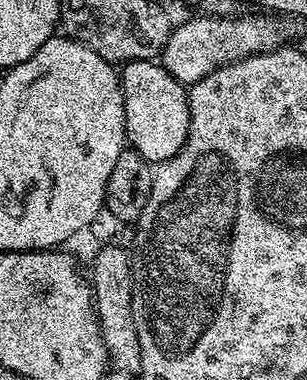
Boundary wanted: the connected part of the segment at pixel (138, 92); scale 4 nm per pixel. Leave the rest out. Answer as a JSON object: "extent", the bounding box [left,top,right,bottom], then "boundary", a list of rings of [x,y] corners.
{"extent":[120,60,189,166],"boundary":[[[130,60],[120,69],[125,99],[125,138],[143,159],[156,166],[179,154],[189,129],[189,93],[157,60]]]}

